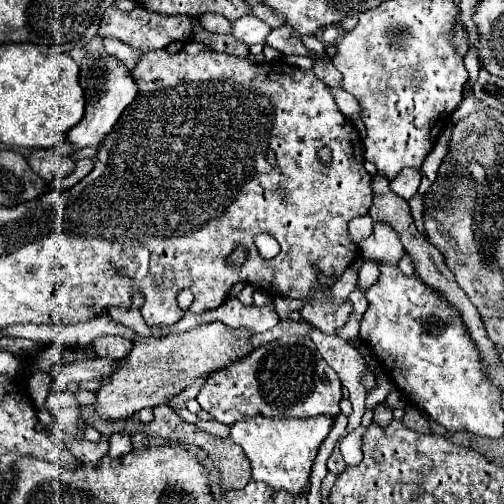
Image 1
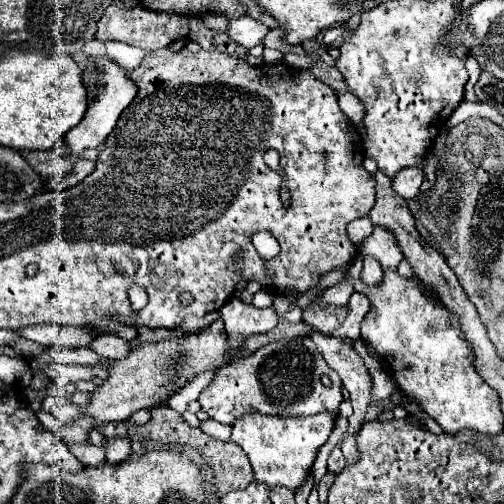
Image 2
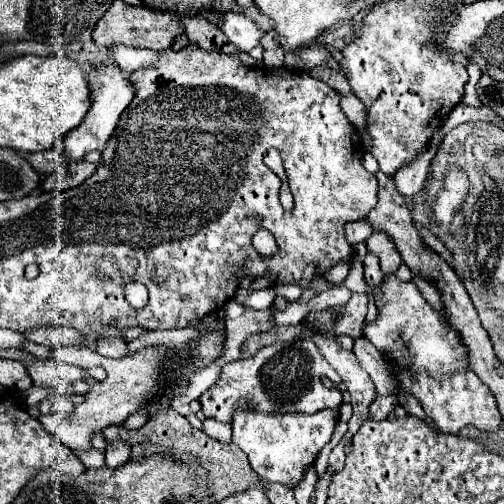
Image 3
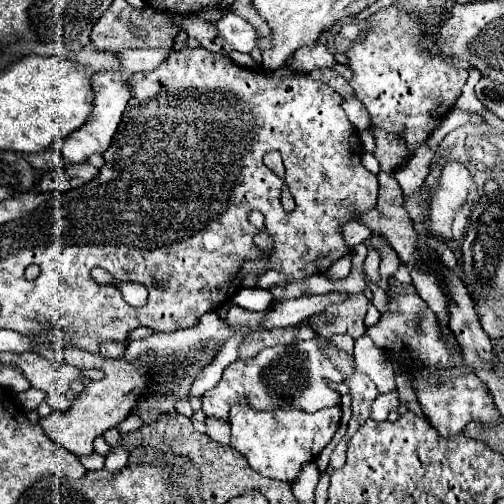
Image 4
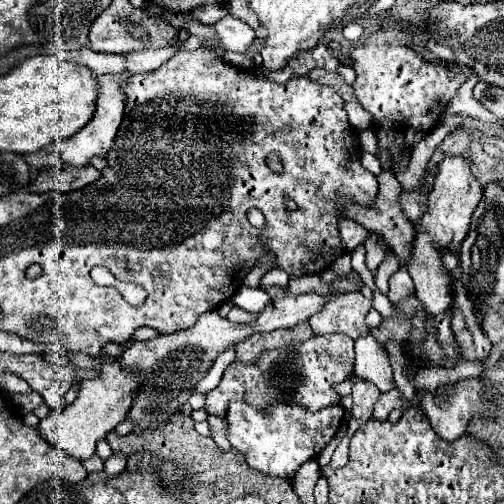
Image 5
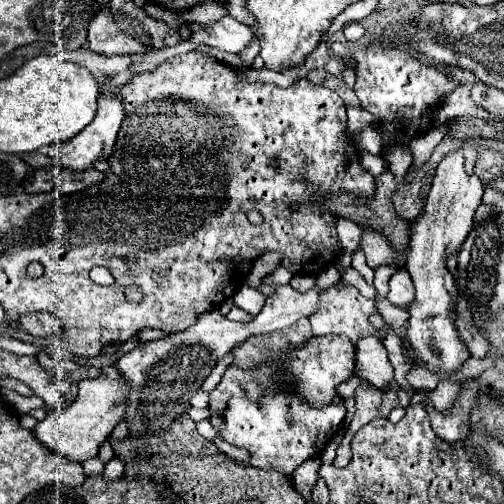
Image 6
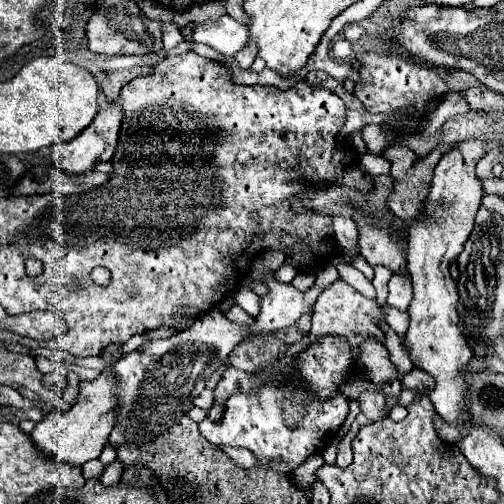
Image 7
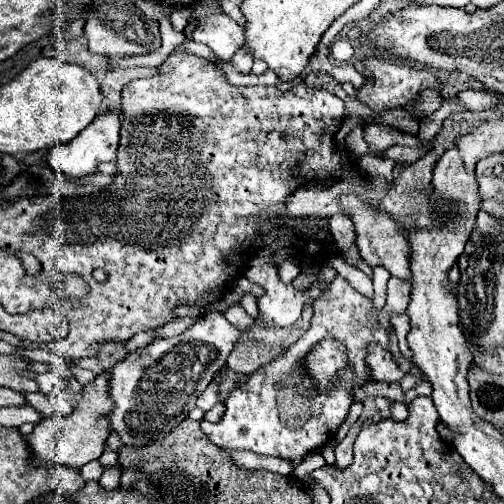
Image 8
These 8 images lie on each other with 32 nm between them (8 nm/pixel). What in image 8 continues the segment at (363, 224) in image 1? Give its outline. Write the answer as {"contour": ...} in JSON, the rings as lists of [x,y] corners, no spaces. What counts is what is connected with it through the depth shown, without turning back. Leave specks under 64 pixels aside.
{"contour":[[[334,214],[330,218],[330,234],[340,250],[350,250],[356,244],[356,230],[348,216]]]}

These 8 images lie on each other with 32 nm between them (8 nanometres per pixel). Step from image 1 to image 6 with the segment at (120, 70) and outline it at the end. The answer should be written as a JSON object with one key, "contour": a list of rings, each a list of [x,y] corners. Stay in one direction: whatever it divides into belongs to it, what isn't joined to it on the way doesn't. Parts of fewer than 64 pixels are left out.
{"contour":[[[104,78],[100,82],[100,98],[98,98],[98,112],[92,120],[92,124],[88,124],[88,128],[80,130],[72,140],[68,142],[60,142],[60,150],[58,150],[58,158],[66,168],[72,170],[86,170],[92,166],[92,162],[96,158],[106,160],[110,156],[110,152],[114,150],[114,142],[116,142],[116,134],[118,128],[124,120],[124,106],[122,106],[122,98],[118,96],[118,90],[114,90],[112,86],[112,78]]]}

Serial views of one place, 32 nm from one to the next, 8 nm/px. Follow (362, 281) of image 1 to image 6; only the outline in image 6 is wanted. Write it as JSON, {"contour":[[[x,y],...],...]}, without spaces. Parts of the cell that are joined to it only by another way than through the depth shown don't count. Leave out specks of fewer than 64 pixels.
{"contour":[[[366,228],[360,246],[362,246],[362,250],[366,254],[366,262],[372,270],[380,264],[386,264],[386,260],[398,260],[398,254],[396,254],[394,246],[380,232],[374,232],[374,230]]]}

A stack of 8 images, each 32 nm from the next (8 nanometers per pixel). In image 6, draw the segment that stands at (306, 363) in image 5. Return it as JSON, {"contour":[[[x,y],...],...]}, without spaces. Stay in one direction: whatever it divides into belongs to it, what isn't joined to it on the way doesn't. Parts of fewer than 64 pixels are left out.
{"contour":[[[328,334],[328,336],[316,336],[304,342],[298,348],[288,348],[282,352],[274,352],[262,366],[256,368],[240,368],[240,366],[228,366],[220,384],[210,392],[208,408],[212,412],[222,414],[226,410],[226,404],[232,396],[244,396],[248,400],[260,400],[264,392],[280,394],[280,392],[296,392],[298,398],[308,402],[312,408],[322,408],[324,404],[330,404],[338,398],[336,386],[348,380],[354,374],[354,344],[348,340],[348,336],[342,334]]]}

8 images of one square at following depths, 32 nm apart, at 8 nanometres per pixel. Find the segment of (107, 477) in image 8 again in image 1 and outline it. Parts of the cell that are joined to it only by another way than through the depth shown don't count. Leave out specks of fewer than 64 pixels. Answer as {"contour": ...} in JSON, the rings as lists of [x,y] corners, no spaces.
{"contour":[[[112,434],[110,436],[110,450],[108,450],[110,456],[120,458],[120,456],[124,456],[130,450],[132,450],[132,442],[130,442],[128,434]]]}

